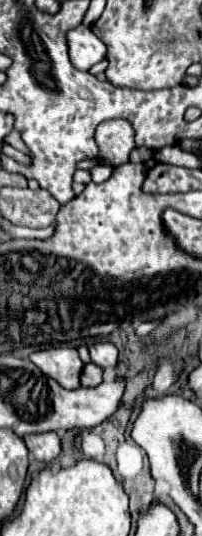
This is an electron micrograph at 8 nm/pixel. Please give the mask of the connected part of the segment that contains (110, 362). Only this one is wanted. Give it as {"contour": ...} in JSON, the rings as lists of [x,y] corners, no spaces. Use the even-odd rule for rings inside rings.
{"contour":[[[94,342],[88,346],[90,360],[100,368],[114,368],[118,362],[118,350],[112,342]]]}

